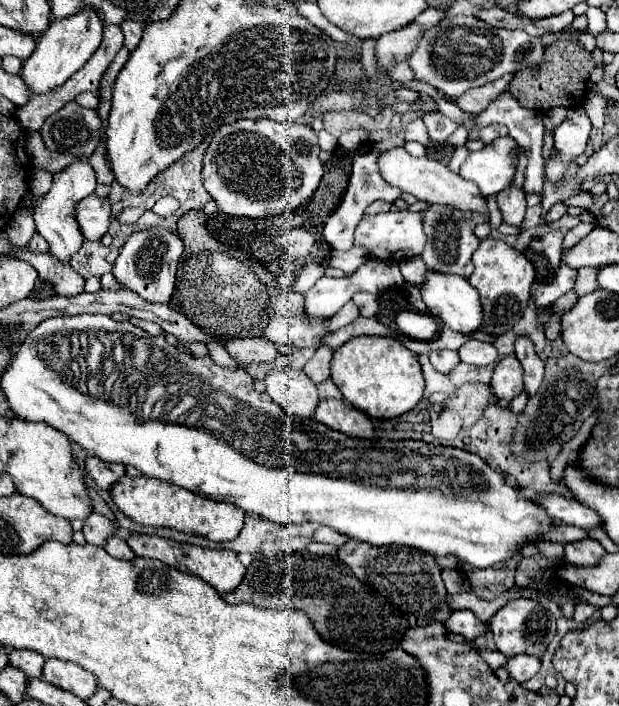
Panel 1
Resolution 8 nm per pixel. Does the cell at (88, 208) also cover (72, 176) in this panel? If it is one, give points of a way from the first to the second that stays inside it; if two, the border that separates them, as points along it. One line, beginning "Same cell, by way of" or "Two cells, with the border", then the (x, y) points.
Two cells, with the border (85, 240), (84, 235), (80, 232), (79, 224), (76, 222), (76, 202), (95, 193)

